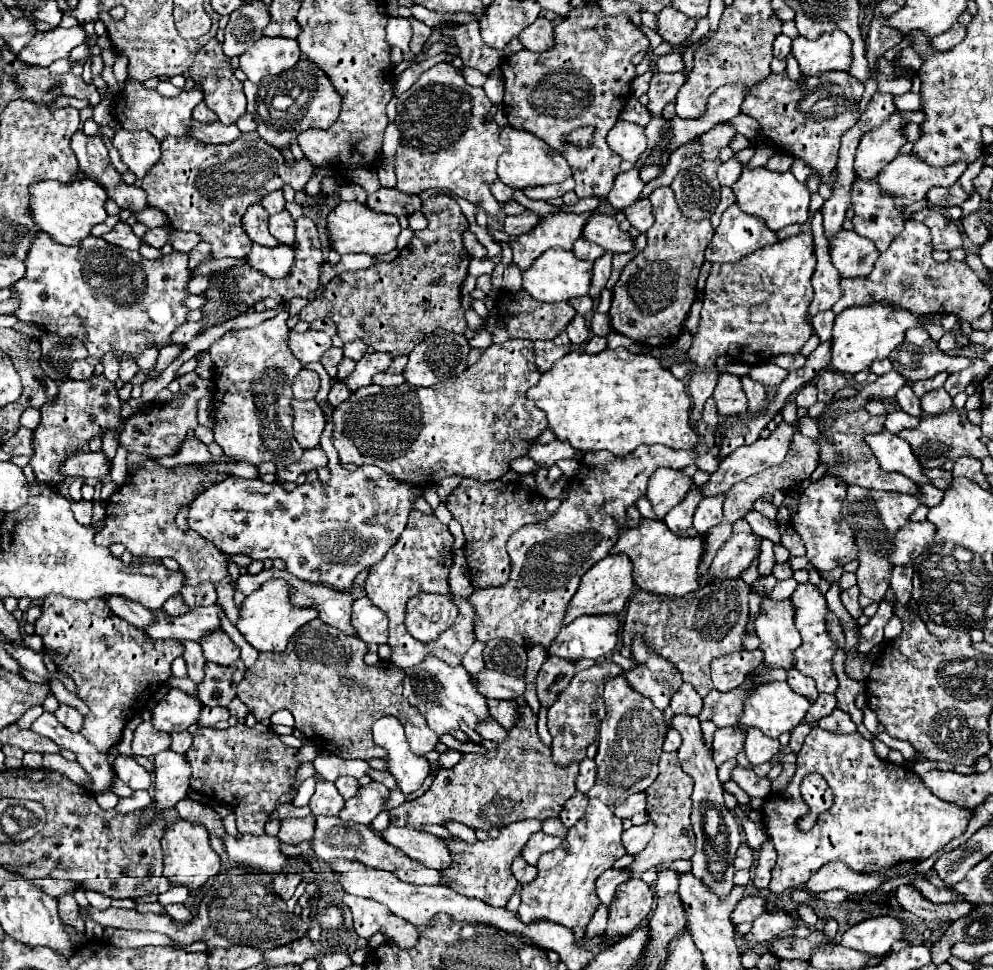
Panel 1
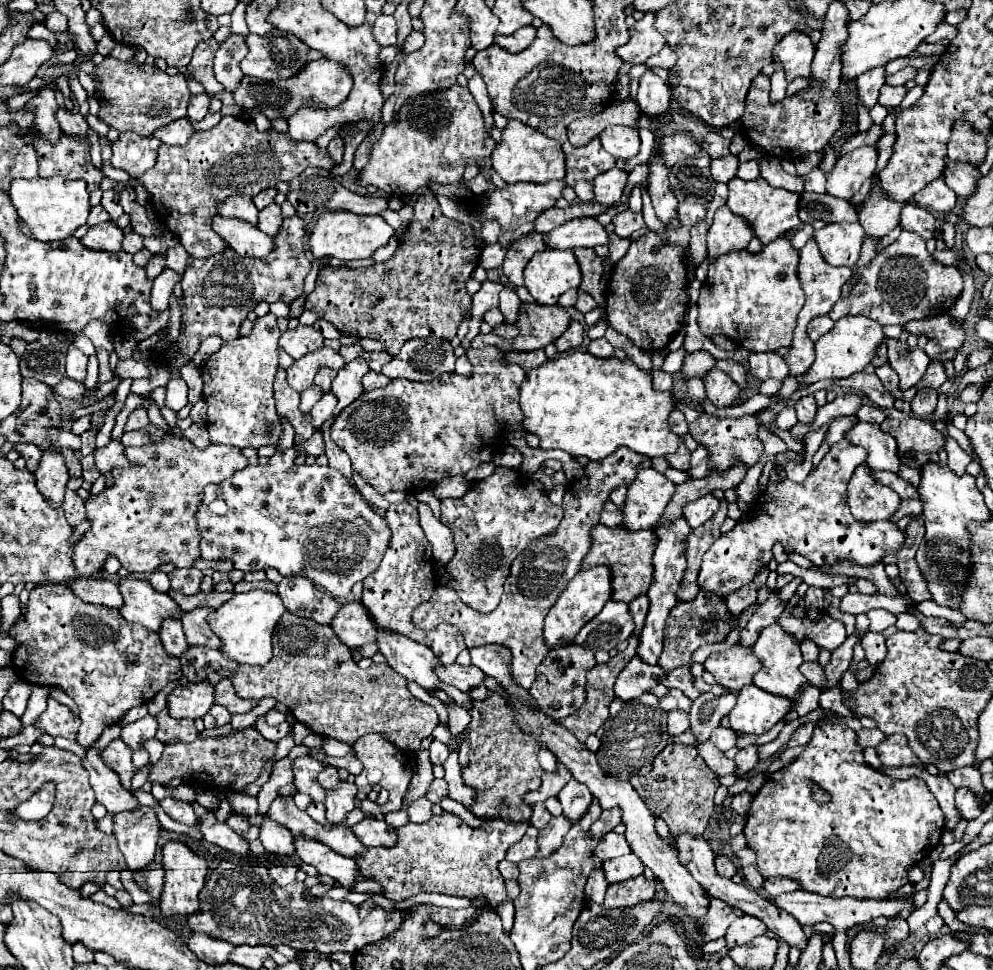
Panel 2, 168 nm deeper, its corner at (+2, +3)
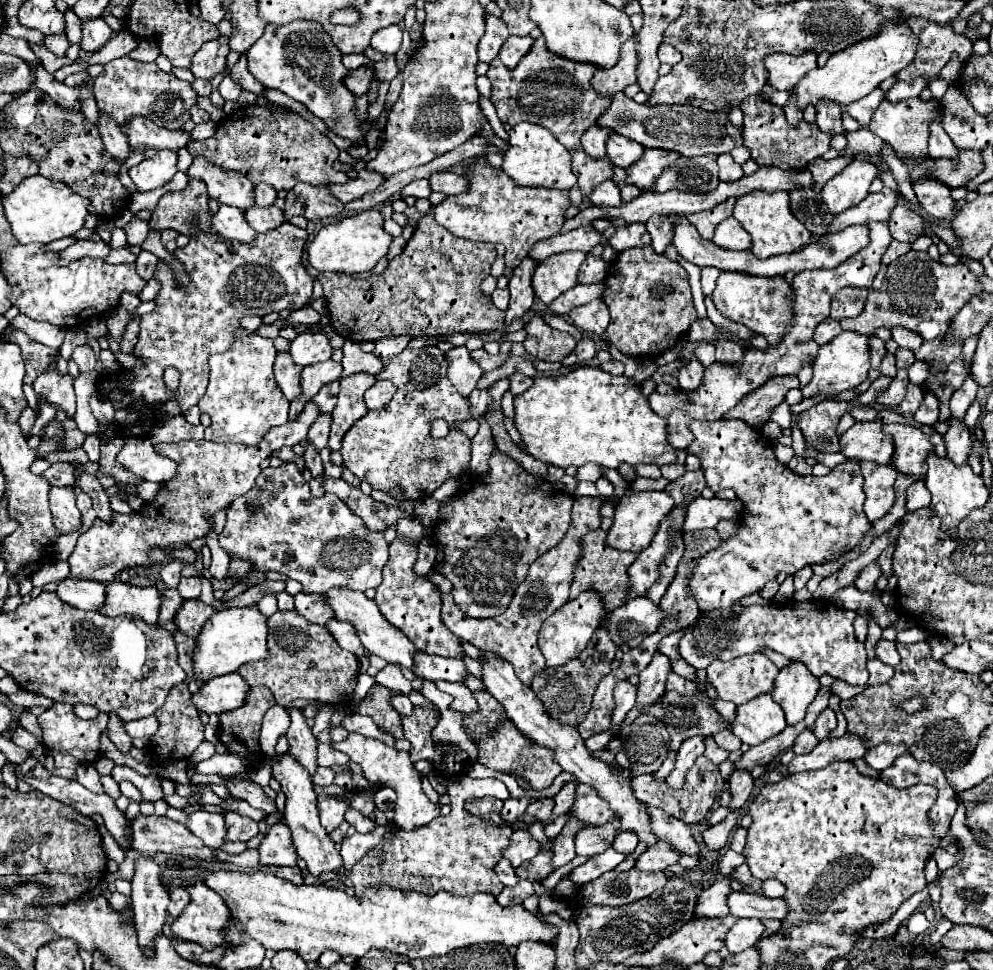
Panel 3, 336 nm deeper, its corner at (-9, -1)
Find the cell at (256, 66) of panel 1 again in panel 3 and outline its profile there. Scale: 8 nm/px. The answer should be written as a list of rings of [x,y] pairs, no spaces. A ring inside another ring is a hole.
[[[291,21],[289,25],[267,25],[263,37],[249,49],[247,61],[253,77],[265,87],[279,89],[295,101],[303,103],[311,115],[321,119],[331,133],[353,143],[365,143],[363,121],[355,115],[353,93],[345,87],[349,71],[341,63],[341,53],[333,45],[329,33],[317,21]]]

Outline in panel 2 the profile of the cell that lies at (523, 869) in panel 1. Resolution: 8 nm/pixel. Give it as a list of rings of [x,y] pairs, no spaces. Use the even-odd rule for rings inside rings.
[[[500,861],[498,863],[498,869],[500,869],[500,873],[502,873],[502,877],[504,879],[518,879],[518,865],[514,865],[514,863],[510,863],[510,861]]]

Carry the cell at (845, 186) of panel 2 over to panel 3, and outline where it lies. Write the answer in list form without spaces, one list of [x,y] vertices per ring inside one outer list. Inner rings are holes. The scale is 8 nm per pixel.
[[[853,159],[841,173],[829,179],[821,189],[821,201],[827,205],[827,211],[837,215],[857,203],[861,203],[871,181],[877,177],[877,167],[867,159]]]

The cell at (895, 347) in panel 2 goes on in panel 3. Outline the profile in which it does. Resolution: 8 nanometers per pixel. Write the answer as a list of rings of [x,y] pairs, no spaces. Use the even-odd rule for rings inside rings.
[[[899,369],[897,371],[897,377],[891,379],[889,387],[885,391],[879,391],[877,393],[877,403],[885,405],[885,407],[897,407],[903,397],[905,397],[905,391],[907,391],[907,369]]]

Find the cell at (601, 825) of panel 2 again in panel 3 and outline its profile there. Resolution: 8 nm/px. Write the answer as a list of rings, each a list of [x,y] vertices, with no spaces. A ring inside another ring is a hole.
[[[611,821],[601,827],[581,829],[581,833],[577,833],[577,855],[593,857],[597,853],[603,853],[607,847],[611,847],[617,831],[619,831],[617,821]]]

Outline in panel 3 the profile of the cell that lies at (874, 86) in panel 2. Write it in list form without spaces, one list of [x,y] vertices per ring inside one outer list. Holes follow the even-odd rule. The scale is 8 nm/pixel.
[[[873,89],[873,93],[869,93],[865,99],[859,99],[855,101],[853,105],[847,107],[847,113],[861,125],[861,127],[867,127],[869,121],[871,121],[871,115],[875,113],[877,105],[885,99],[885,93],[881,89]]]

